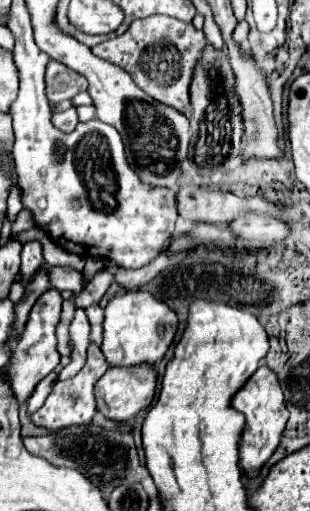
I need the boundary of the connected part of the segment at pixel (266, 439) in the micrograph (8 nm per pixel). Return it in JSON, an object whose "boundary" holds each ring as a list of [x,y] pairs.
{"boundary":[[[260,366],[256,374],[252,374],[252,378],[242,386],[240,394],[236,394],[232,406],[246,416],[246,430],[240,442],[240,466],[244,468],[244,474],[248,474],[248,478],[256,478],[264,462],[276,452],[288,420],[284,394],[280,390],[276,374],[268,370],[268,366]]]}

